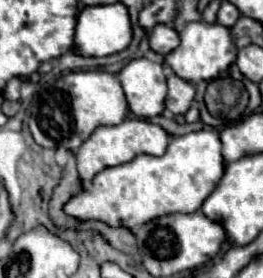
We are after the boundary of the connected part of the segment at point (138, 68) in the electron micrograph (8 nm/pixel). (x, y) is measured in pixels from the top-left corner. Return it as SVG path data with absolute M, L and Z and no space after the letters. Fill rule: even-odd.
M145 57L133 59L119 71L117 77L125 91L129 109L137 117L157 117L163 113L167 77L159 63Z

